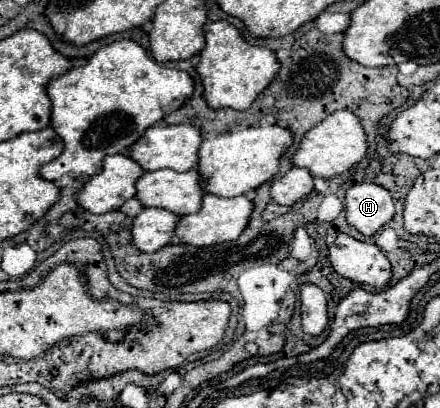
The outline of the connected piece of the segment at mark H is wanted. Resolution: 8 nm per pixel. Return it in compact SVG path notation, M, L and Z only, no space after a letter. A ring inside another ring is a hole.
M356 183L346 191L346 221L362 235L374 235L394 217L392 195L376 183Z

